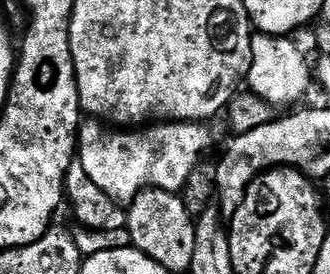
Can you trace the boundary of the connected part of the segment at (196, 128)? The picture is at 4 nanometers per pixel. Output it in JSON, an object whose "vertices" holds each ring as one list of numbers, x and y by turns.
{"vertices":[[87,121,79,128,77,136,77,161,85,165,85,173,93,180,93,185,101,189,110,199,120,205,130,204,149,187,162,191,182,192,183,186,189,181,193,169,204,162,207,150,215,143,215,135,210,131,206,122,173,123,159,121,142,129,119,129,114,135,112,128,103,121]]}

